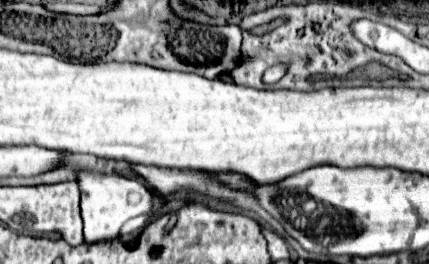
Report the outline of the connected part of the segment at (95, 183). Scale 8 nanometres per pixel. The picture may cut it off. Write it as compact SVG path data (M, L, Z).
M80 170L80 172L76 172L76 182L78 182L80 194L82 194L80 208L82 208L86 242L116 238L126 220L140 216L140 214L148 214L152 208L152 194L142 180L102 174L96 170Z

